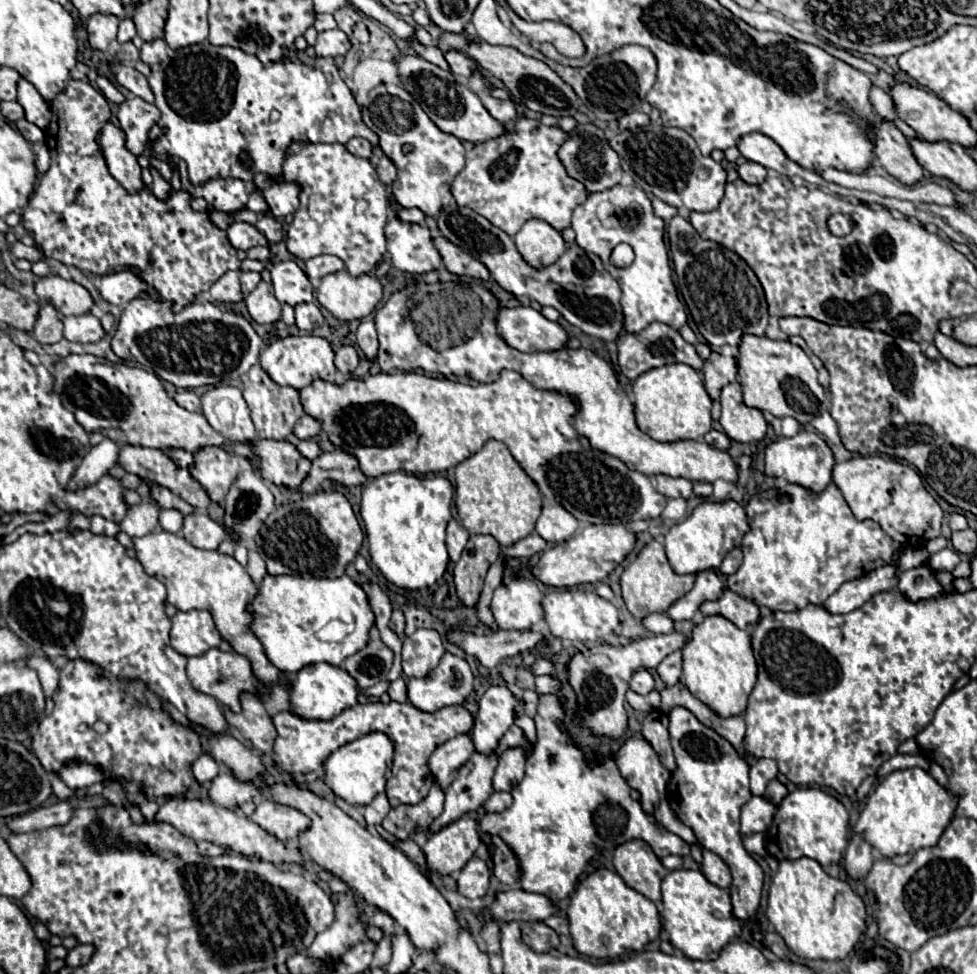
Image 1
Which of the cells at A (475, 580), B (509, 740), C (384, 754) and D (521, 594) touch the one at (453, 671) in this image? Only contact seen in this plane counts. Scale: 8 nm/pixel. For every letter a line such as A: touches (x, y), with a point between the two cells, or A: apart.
A: apart
B: apart
C: apart
D: apart

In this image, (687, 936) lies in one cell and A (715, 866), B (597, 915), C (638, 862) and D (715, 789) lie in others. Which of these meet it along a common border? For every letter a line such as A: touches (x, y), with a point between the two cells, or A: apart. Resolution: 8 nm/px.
A: touches (711, 881)
B: touches (661, 918)
C: touches (660, 887)
D: touches (732, 908)

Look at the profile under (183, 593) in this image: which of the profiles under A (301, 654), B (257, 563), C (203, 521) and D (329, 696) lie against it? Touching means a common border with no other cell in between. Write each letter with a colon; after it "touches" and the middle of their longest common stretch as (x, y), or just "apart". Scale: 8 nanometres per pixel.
A: touches (259, 639)
B: touches (250, 577)
C: touches (194, 545)
D: touches (291, 684)

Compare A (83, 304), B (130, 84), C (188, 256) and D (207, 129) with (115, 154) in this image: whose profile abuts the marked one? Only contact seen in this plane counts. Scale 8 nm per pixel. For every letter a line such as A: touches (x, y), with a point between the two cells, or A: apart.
A: apart
B: apart
C: touches (107, 164)
D: apart

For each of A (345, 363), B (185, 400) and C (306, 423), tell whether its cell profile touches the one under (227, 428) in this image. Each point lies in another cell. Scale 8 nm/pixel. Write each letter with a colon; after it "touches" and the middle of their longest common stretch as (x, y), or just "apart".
A: apart
B: touches (200, 404)
C: apart

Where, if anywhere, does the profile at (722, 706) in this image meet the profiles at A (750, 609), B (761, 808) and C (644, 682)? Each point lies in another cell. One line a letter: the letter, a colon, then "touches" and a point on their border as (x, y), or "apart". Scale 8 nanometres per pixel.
A: touches (729, 621)
B: apart
C: apart

